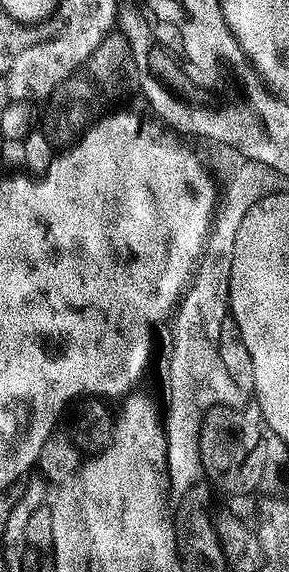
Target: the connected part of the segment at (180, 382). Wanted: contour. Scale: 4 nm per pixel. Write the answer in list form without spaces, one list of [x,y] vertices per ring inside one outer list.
[[[214,241],[214,245],[206,245],[202,252],[202,260],[198,263],[198,268],[194,270],[194,279],[190,282],[189,289],[186,290],[182,300],[178,304],[176,312],[173,314],[172,320],[169,322],[170,328],[170,354],[166,357],[166,409],[164,405],[164,416],[161,418],[161,428],[164,430],[164,473],[170,481],[177,487],[185,487],[187,485],[199,484],[200,478],[203,476],[202,460],[200,459],[200,443],[198,436],[200,435],[200,423],[204,419],[204,415],[214,405],[229,405],[235,398],[239,396],[237,387],[232,383],[232,379],[228,379],[228,371],[224,371],[222,360],[218,354],[218,342],[216,334],[223,321],[227,320],[228,310],[230,307],[230,275],[232,273],[232,251],[230,249],[230,241]]]

